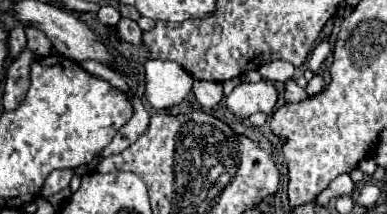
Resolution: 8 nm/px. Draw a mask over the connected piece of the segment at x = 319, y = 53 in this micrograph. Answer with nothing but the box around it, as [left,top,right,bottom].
[307,37,331,73]

